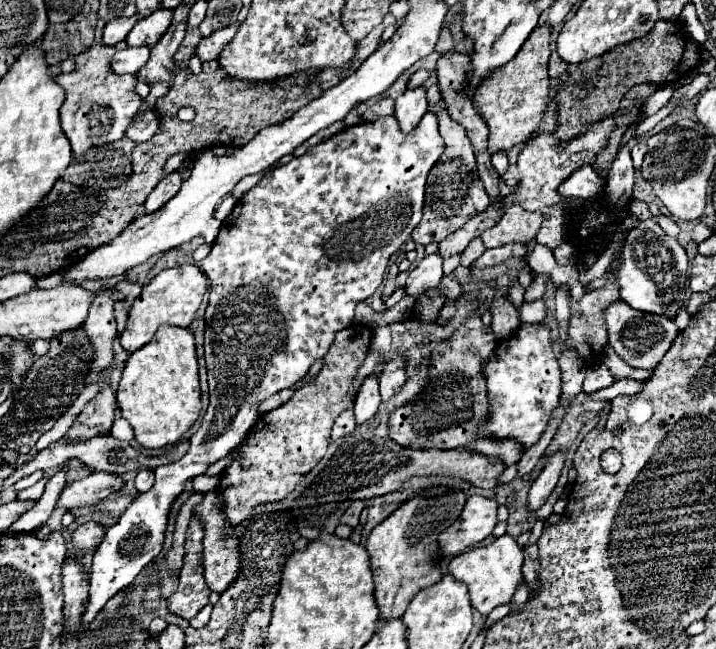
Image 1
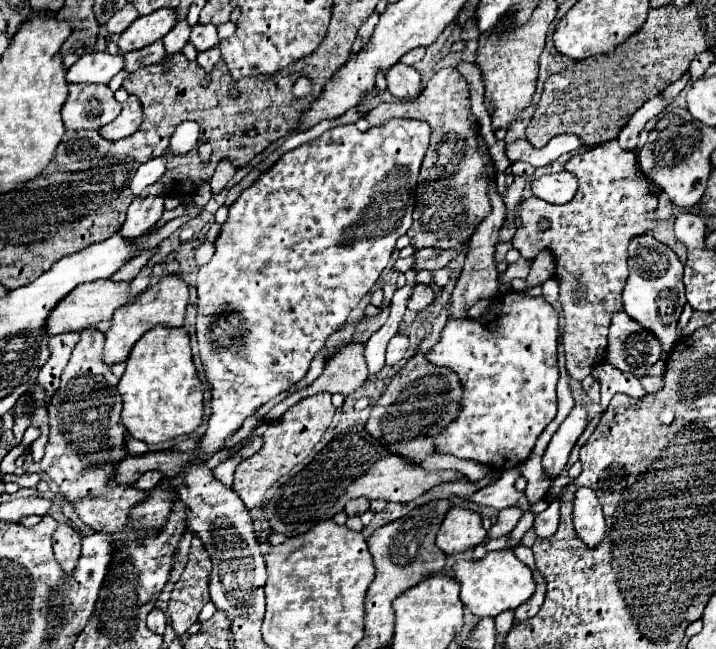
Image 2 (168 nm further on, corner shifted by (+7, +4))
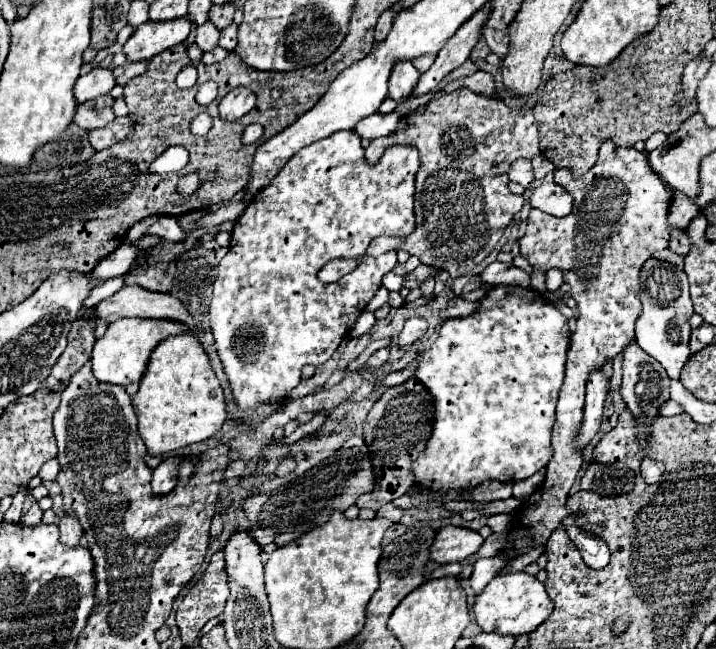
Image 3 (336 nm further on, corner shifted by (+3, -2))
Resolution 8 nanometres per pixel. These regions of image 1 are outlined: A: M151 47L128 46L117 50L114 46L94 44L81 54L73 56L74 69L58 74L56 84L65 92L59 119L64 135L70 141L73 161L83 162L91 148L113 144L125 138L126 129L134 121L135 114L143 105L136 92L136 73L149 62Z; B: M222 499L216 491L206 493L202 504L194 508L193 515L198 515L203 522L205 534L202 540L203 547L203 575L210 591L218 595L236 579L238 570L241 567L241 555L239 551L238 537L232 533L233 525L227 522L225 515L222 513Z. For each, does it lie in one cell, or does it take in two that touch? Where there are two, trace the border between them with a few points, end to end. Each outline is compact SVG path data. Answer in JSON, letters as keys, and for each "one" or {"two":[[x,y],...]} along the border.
{"A":{"two":[[117,50],[110,60],[110,68],[115,73],[132,73],[134,75]]},"B":"one"}

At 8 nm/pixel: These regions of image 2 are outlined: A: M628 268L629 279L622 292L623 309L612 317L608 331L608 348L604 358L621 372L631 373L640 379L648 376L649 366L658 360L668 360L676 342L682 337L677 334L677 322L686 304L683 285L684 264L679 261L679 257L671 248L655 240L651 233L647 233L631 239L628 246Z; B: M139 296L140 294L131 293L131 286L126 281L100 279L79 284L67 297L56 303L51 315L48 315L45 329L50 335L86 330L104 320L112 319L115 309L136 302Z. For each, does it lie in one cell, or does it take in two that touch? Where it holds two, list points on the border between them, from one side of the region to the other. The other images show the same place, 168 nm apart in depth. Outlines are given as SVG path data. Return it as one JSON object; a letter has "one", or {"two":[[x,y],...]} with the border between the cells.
{"A":{"two":[[622,311],[658,340],[661,347],[660,359]]},"B":"one"}

